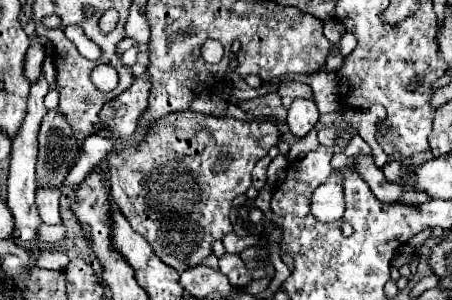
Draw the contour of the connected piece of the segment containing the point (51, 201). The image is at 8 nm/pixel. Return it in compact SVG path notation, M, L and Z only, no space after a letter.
M38 189L38 211L42 221L48 225L60 225L60 191L54 189Z

